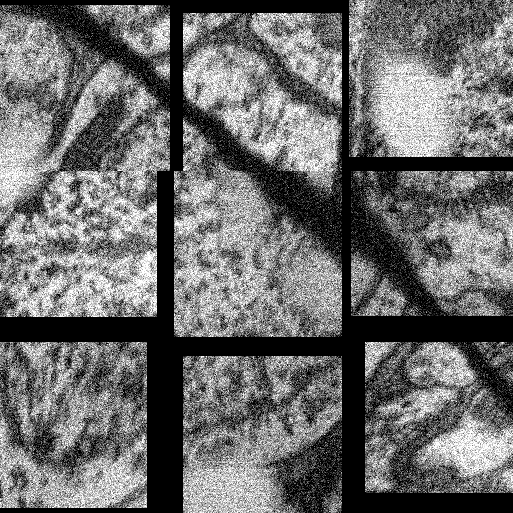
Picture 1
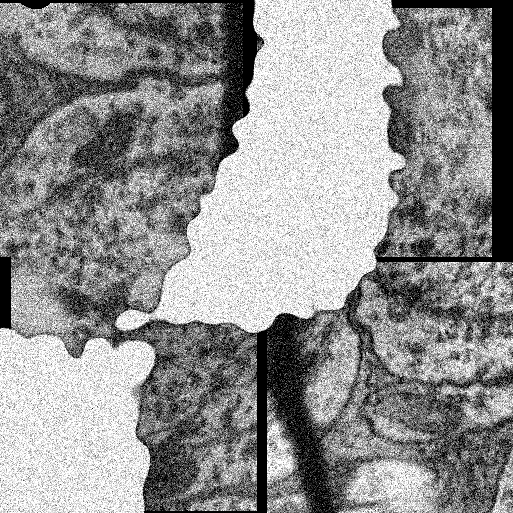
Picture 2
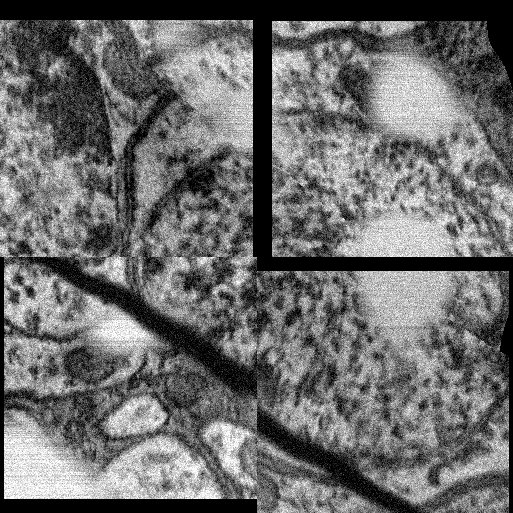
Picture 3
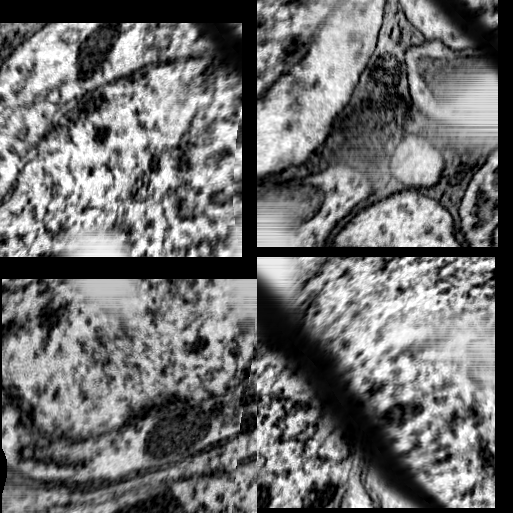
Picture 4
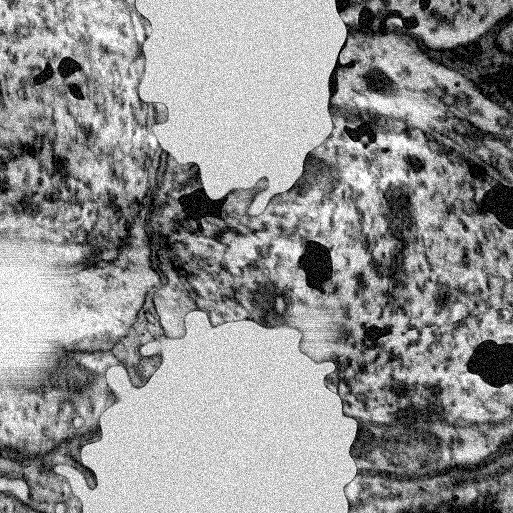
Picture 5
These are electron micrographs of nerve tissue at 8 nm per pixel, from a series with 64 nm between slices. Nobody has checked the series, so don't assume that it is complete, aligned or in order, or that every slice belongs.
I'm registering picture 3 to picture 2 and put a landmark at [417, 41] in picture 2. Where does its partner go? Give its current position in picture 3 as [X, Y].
[7, 45]

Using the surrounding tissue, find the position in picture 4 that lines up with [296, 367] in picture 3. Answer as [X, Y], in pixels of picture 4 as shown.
[210, 327]

